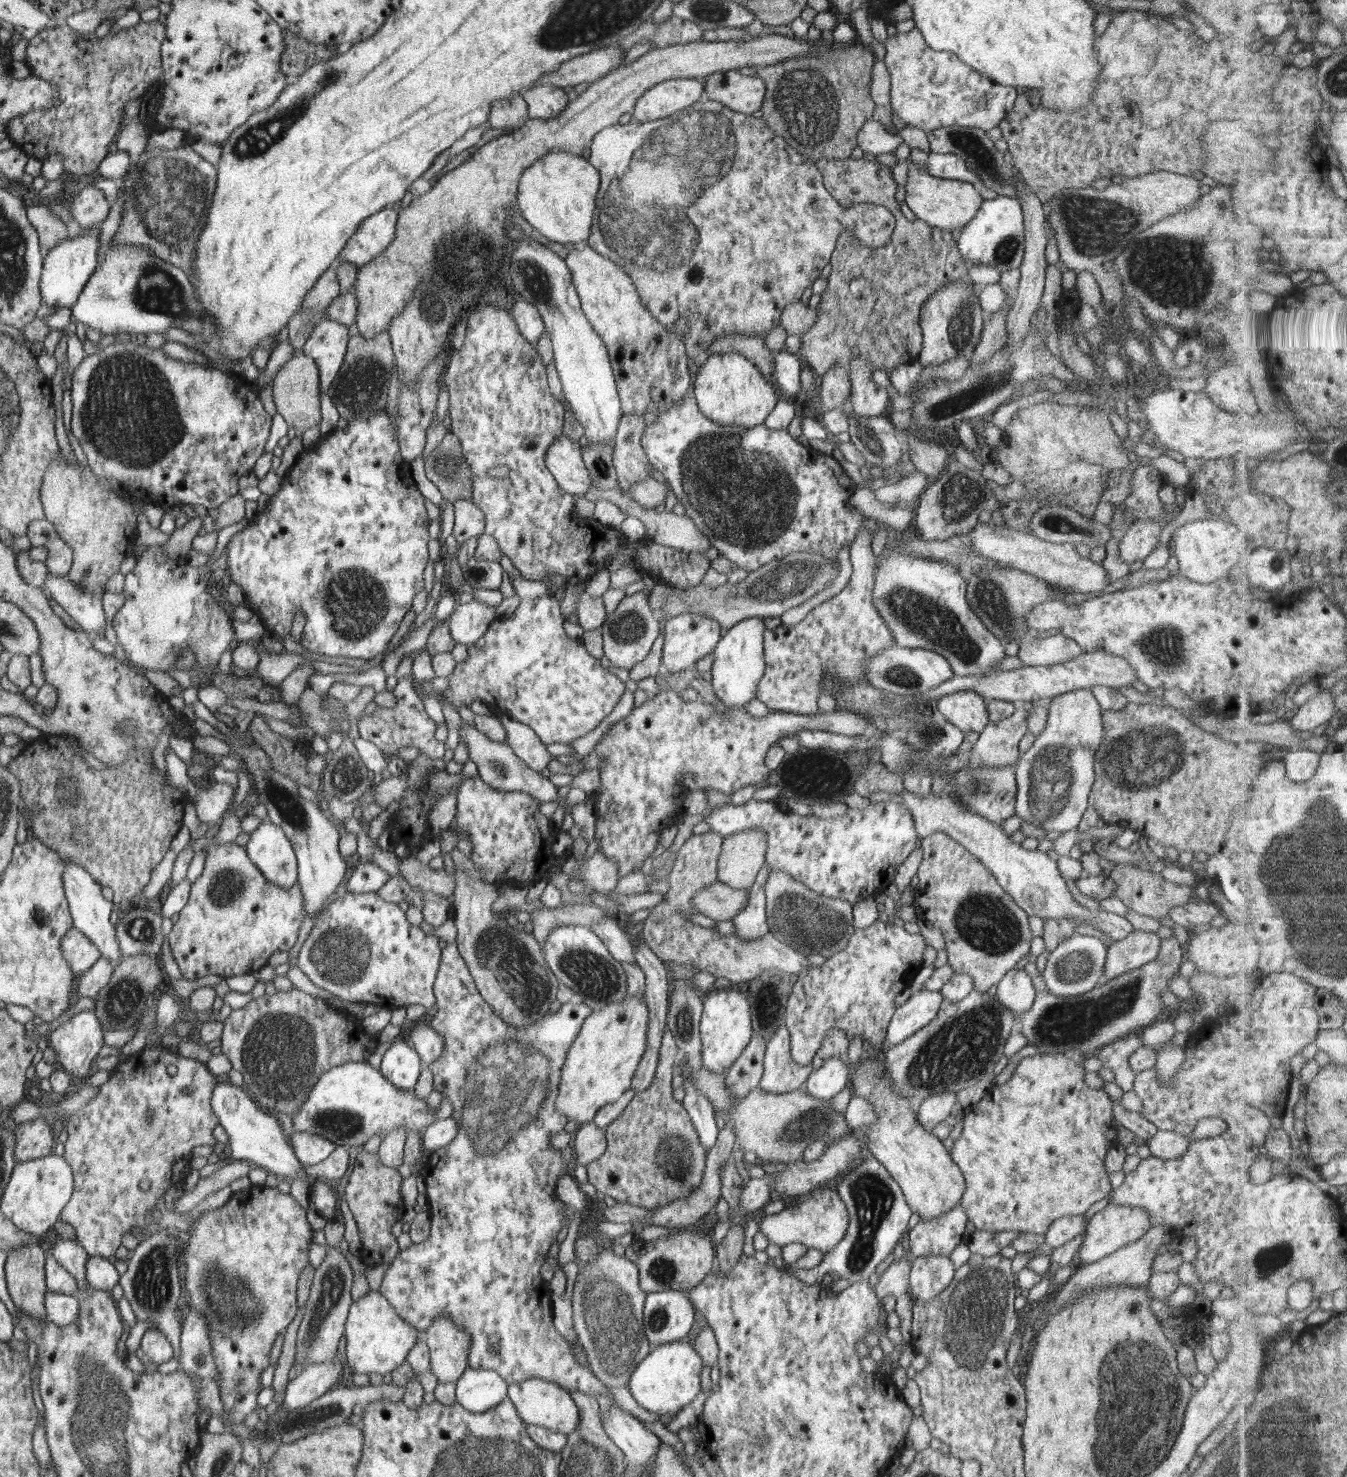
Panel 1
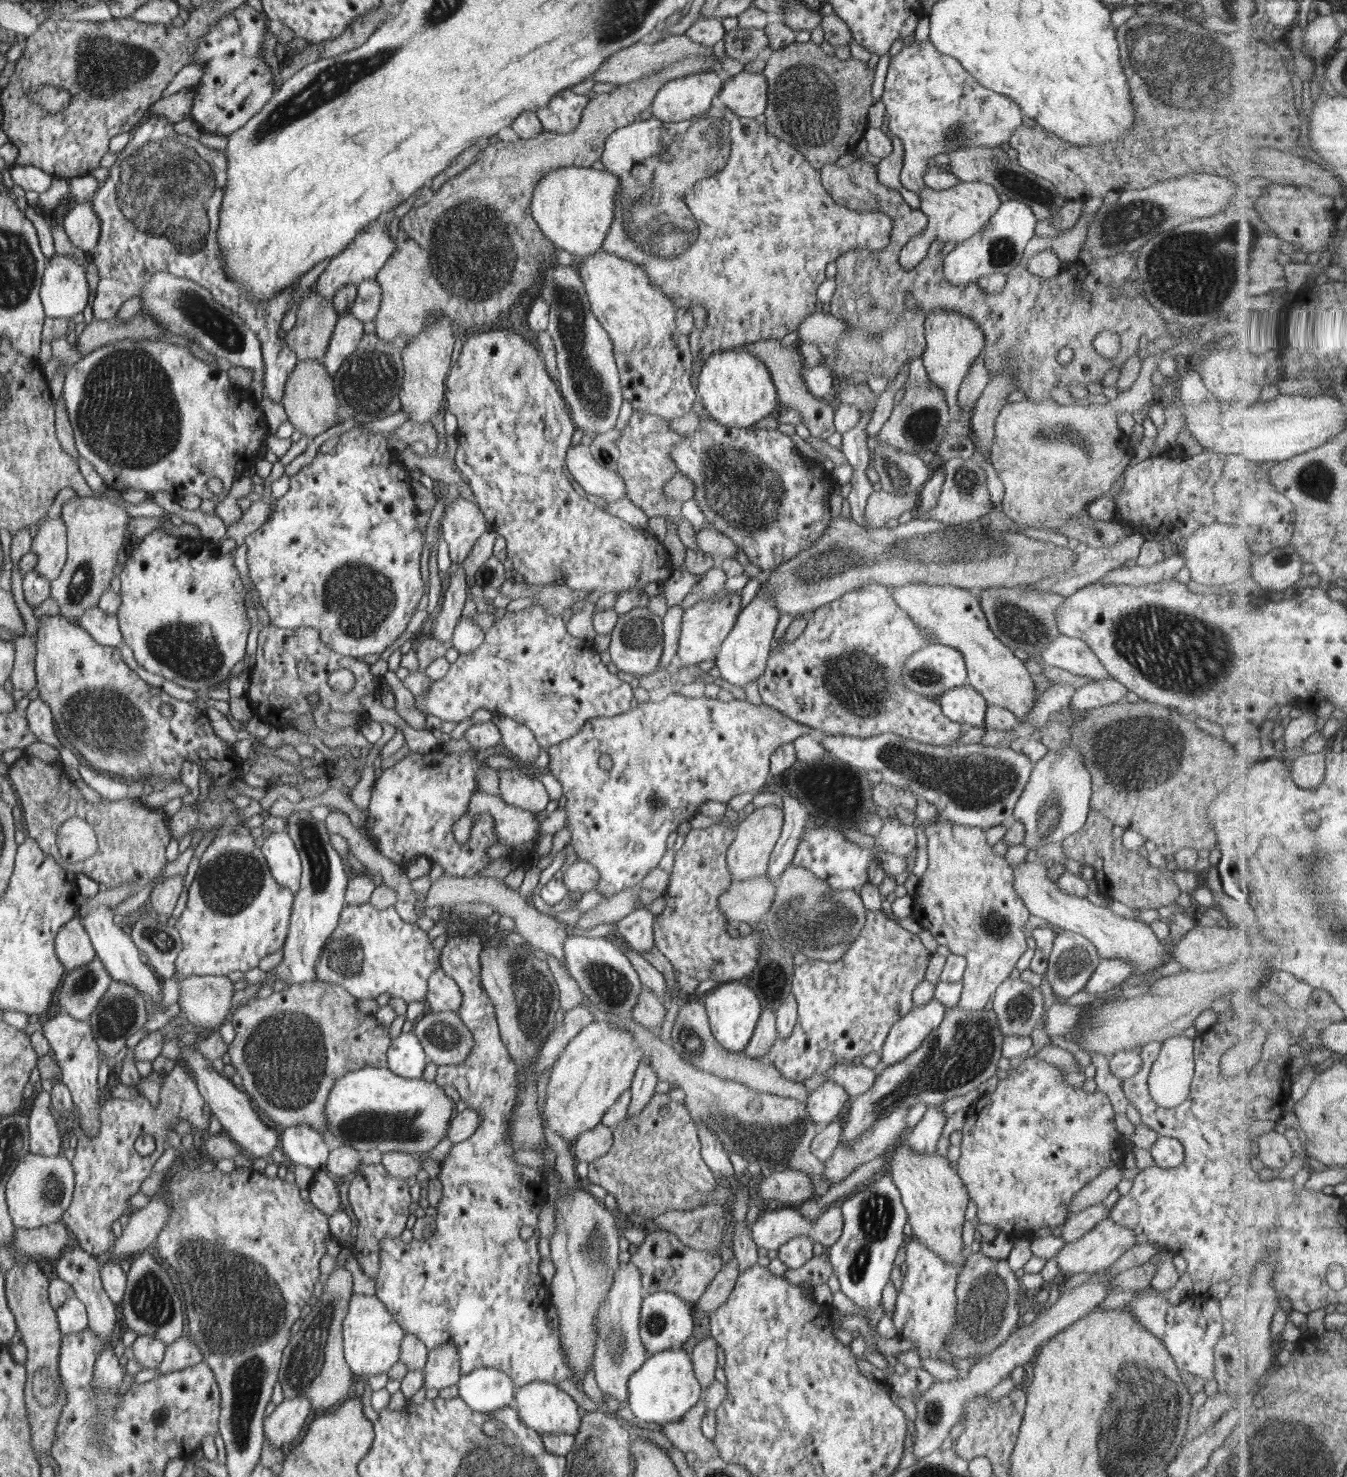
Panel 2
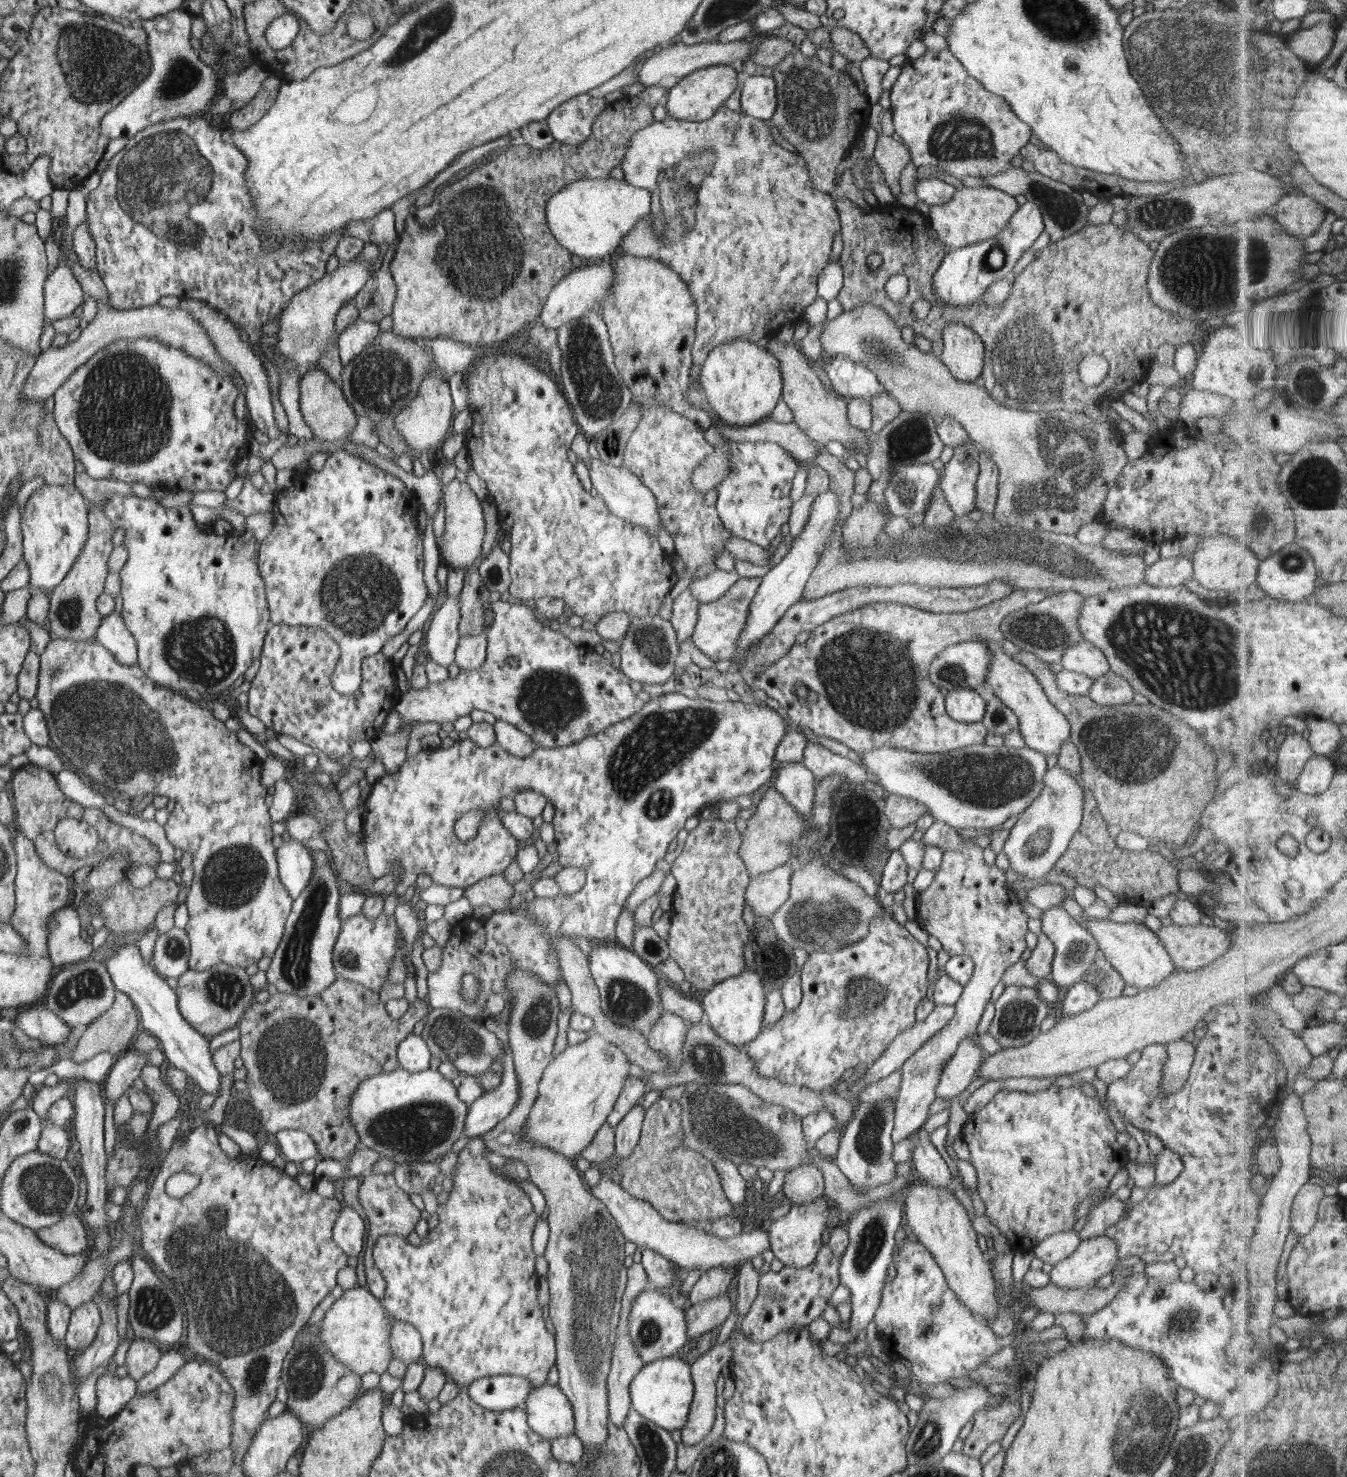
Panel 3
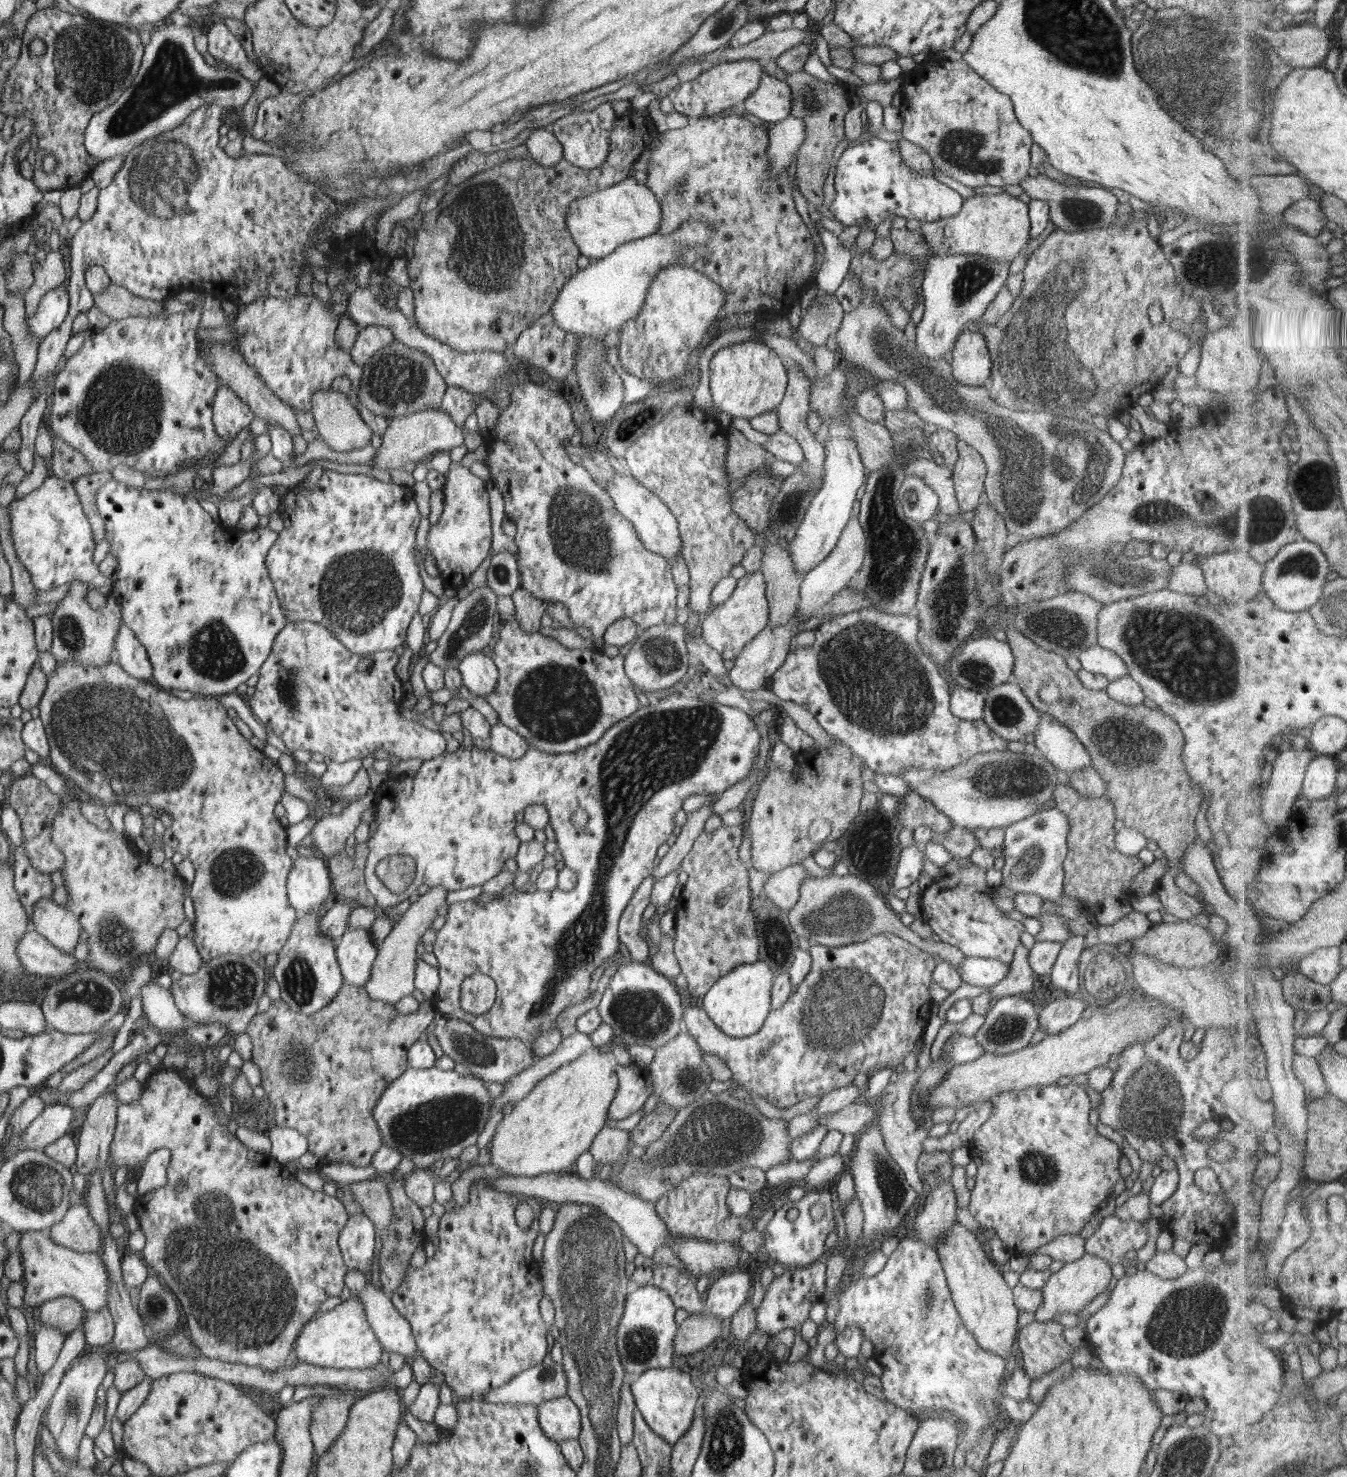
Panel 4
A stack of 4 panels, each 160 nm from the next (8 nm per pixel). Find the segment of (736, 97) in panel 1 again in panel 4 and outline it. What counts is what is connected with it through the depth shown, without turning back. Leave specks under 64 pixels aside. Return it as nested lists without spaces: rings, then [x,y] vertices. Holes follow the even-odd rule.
[[[764,74],[757,89],[745,98],[742,108],[766,123],[778,123],[791,114],[790,85],[785,80]]]

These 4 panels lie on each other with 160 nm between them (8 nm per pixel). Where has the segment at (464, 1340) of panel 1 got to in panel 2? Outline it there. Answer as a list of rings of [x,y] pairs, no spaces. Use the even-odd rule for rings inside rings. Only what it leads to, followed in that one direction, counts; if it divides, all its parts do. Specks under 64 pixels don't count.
[[[447,1342],[429,1351],[423,1372],[426,1388],[441,1391],[459,1382],[462,1375],[458,1349],[453,1342]]]

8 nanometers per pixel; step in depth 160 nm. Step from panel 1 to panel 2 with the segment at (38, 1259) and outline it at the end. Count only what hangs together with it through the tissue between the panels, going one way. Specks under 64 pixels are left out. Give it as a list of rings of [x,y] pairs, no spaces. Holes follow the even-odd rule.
[[[36,1259],[15,1263],[5,1273],[5,1295],[7,1305],[15,1316],[15,1324],[27,1348],[28,1406],[32,1406],[32,1430],[36,1430],[36,1452],[41,1461],[48,1461],[51,1448],[57,1441],[58,1428],[63,1408],[67,1405],[67,1390],[59,1372],[59,1356],[63,1333],[59,1329],[55,1307],[48,1300],[48,1278],[42,1274]]]

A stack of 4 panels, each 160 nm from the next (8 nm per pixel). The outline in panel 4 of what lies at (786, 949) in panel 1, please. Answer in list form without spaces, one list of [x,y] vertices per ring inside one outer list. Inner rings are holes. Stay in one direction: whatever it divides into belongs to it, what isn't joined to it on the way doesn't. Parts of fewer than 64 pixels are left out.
[[[722,825],[712,833],[708,833],[703,831],[696,837],[692,848],[689,850],[689,853],[684,857],[684,860],[681,862],[680,868],[687,872],[688,880],[686,881],[686,885],[683,886],[682,893],[678,899],[678,904],[675,906],[675,951],[674,954],[676,956],[676,960],[679,962],[681,973],[686,977],[686,982],[688,982],[687,989],[693,996],[704,996],[707,991],[710,990],[710,987],[720,978],[723,977],[727,972],[734,969],[735,966],[743,965],[743,964],[752,964],[753,962],[758,961],[760,958],[759,953],[759,940],[755,925],[755,917],[752,915],[752,911],[750,911],[750,890],[748,884],[748,869],[749,866],[747,863],[743,863],[740,860],[740,856],[738,855],[738,848],[740,848],[740,843],[742,840],[743,831],[741,829],[741,825],[733,825],[726,826]]]

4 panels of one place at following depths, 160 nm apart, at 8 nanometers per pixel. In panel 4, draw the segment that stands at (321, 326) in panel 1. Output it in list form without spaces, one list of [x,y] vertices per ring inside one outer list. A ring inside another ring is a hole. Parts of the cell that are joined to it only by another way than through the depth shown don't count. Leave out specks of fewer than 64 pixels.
[[[370,325],[366,328],[360,328],[349,353],[359,365],[368,364],[380,348],[390,346],[394,339],[394,331],[384,325]]]

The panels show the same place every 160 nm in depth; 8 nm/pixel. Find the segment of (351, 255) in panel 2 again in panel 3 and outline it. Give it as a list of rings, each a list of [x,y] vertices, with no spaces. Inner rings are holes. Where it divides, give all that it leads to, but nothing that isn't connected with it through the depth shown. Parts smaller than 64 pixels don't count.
[[[360,254],[356,255],[348,264],[344,262],[338,265],[334,272],[325,275],[300,293],[291,298],[290,305],[284,308],[278,316],[280,327],[278,330],[278,342],[272,344],[275,354],[281,358],[289,358],[298,366],[299,380],[312,369],[319,366],[319,358],[333,342],[336,333],[335,320],[339,310],[351,301],[359,293],[359,290],[367,284],[370,273],[373,273],[372,263],[362,262]],[[304,334],[316,334],[316,336],[304,336]]]

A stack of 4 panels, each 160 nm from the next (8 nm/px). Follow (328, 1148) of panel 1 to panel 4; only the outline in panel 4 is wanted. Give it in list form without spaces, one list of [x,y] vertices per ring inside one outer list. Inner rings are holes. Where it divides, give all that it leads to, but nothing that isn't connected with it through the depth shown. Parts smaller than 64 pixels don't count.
[[[286,1126],[272,1128],[269,1139],[271,1140],[270,1156],[284,1165],[290,1161],[297,1163],[298,1159],[311,1148],[311,1142],[306,1135]]]

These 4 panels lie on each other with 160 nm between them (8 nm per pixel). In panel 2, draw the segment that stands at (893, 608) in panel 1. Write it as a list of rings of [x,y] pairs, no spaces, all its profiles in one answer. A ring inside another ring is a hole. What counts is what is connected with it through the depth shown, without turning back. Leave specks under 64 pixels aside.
[[[911,582],[908,585],[896,586],[890,594],[908,618],[920,628],[928,638],[929,644],[952,646],[962,654],[968,674],[968,684],[972,686],[987,703],[1011,710],[1017,720],[1025,720],[1029,710],[1037,701],[1035,677],[1024,667],[1013,651],[1005,646],[992,633],[986,616],[980,606],[980,598],[972,591],[958,586],[930,586],[925,582]]]

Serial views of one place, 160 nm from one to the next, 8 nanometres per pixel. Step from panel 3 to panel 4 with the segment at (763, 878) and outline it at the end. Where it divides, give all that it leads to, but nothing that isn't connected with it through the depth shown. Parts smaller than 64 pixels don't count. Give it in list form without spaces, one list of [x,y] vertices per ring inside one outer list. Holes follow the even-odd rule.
[[[801,864],[787,866],[782,870],[772,873],[766,882],[762,893],[764,893],[766,898],[769,898],[770,901],[774,902],[776,906],[779,906],[781,911],[786,912],[792,910],[792,907],[798,902],[798,897],[800,897],[800,884],[802,884],[803,880],[806,880],[809,876],[808,871],[806,871]]]

